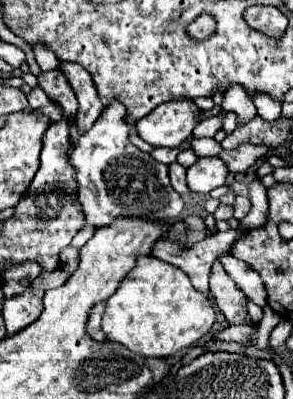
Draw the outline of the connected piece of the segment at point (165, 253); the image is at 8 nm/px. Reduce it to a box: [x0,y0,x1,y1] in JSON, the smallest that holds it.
[151,230,237,294]

